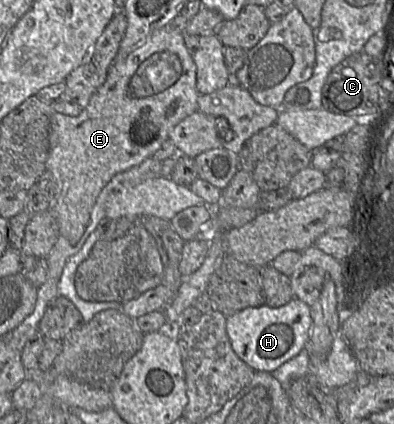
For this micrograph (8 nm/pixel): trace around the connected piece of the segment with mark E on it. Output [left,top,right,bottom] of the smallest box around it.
[46,25,199,245]

